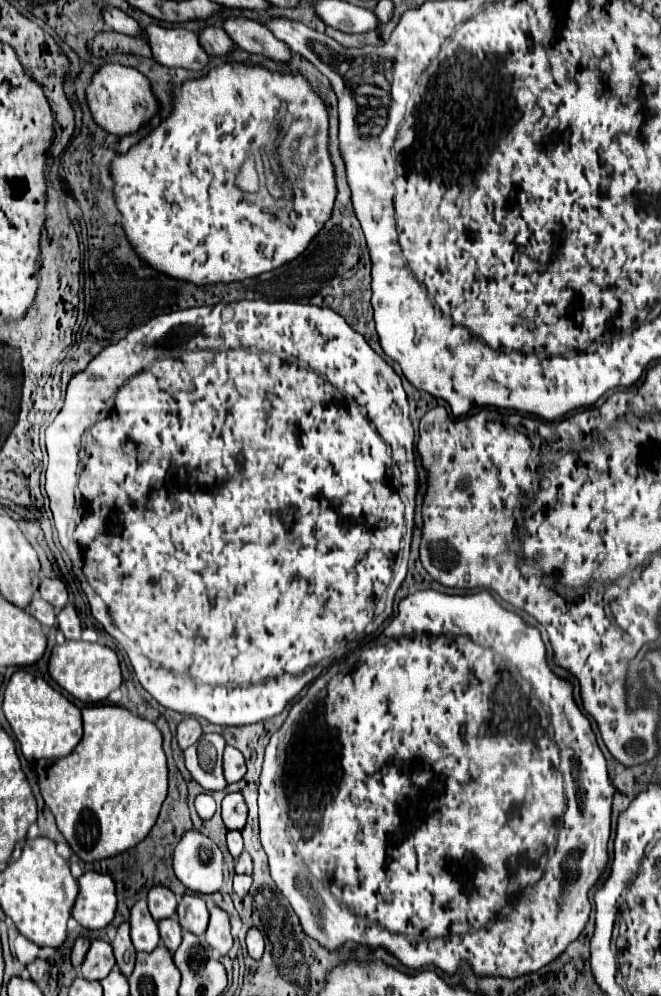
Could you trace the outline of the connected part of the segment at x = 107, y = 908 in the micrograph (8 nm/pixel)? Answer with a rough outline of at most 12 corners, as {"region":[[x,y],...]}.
{"region":[[101,872],[79,878],[73,918],[89,930],[111,924],[115,882]]}

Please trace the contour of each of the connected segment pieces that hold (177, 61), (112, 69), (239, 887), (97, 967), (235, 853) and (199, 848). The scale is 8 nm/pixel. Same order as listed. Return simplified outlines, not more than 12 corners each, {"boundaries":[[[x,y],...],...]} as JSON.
{"boundaries":[[[147,26],[153,58],[201,70],[209,56],[185,28]],[[105,64],[87,86],[95,122],[135,134],[159,112],[149,78]],[[235,876],[233,890],[245,896],[253,884],[251,876]],[[95,940],[81,964],[85,980],[103,980],[115,966],[109,942]],[[237,830],[227,832],[227,846],[237,860],[243,852],[243,838]],[[189,830],[175,848],[173,870],[189,890],[223,884],[223,854]]]}

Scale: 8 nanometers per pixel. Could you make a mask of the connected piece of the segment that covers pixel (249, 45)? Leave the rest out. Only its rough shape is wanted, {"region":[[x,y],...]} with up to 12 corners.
{"region":[[229,18],[223,28],[249,54],[283,64],[289,46],[259,22]]}

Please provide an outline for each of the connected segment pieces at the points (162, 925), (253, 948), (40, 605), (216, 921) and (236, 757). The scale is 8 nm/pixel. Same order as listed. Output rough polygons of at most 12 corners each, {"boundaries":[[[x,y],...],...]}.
{"boundaries":[[[175,918],[159,922],[161,942],[175,952],[181,944],[181,926]],[[257,928],[247,932],[249,956],[263,956],[265,940]],[[41,596],[31,600],[27,612],[53,628],[55,610]],[[211,906],[207,942],[221,956],[233,946],[229,916]],[[225,748],[225,780],[233,784],[245,776],[245,758],[237,748]]]}

